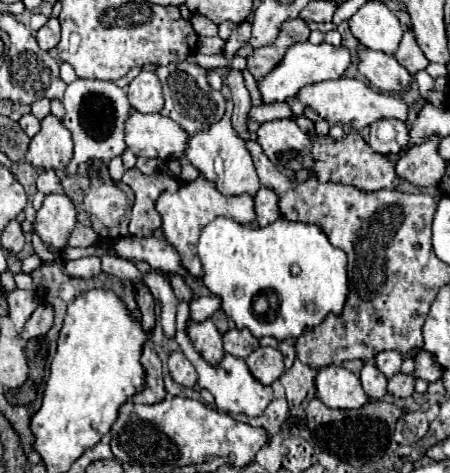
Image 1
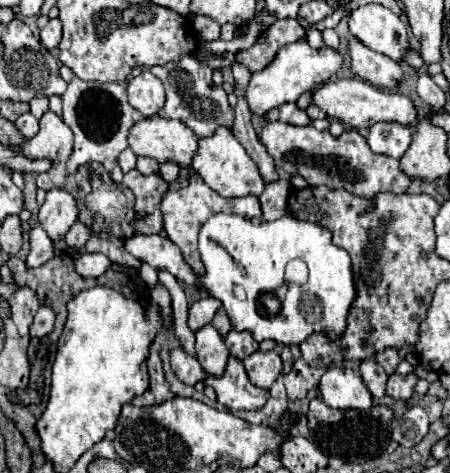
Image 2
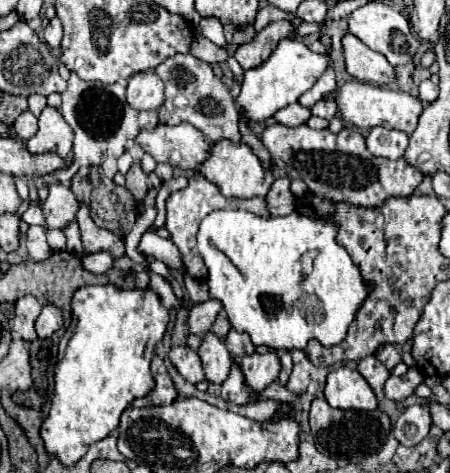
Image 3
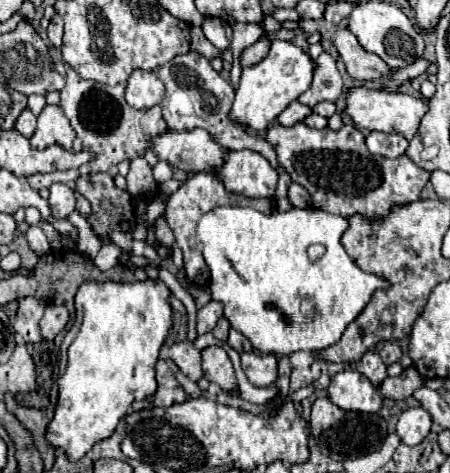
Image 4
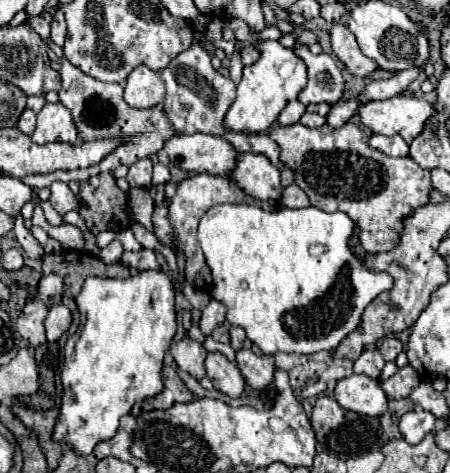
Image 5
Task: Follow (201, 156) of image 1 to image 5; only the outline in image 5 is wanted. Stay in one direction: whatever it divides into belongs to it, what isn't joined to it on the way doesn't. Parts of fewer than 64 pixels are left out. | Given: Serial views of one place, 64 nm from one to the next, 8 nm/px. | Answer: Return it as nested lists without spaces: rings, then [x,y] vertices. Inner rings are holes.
[[[240,154],[238,166],[230,178],[236,180],[246,194],[258,200],[280,200],[284,192],[280,170],[266,156]]]

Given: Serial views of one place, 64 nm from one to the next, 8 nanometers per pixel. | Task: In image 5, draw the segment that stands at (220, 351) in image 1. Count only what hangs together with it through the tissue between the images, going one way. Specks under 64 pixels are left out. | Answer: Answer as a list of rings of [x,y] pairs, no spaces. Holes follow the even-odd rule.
[[[208,354],[206,358],[206,374],[210,376],[216,390],[230,398],[244,396],[246,380],[240,374],[238,366],[230,360],[226,360],[222,354]]]

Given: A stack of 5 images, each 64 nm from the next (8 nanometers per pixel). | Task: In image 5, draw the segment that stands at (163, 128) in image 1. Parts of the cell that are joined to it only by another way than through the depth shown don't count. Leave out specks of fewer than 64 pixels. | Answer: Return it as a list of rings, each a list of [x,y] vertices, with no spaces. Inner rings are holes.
[[[176,134],[164,146],[170,162],[188,172],[206,172],[210,176],[230,176],[236,168],[238,152],[212,134]]]

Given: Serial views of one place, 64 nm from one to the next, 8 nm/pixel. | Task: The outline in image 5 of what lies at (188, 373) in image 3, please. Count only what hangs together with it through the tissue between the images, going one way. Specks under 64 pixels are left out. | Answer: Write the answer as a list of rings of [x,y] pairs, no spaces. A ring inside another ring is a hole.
[[[184,336],[180,342],[174,342],[170,346],[170,354],[172,354],[174,362],[178,364],[178,368],[184,370],[184,372],[188,372],[196,380],[200,380],[200,378],[206,376],[206,372],[204,372],[204,360],[208,356],[208,350],[200,342]]]

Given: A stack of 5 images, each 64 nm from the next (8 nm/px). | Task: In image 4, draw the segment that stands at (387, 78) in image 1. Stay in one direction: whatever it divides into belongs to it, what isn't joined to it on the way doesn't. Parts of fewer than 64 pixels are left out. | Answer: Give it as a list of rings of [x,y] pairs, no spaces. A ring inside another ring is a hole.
[[[348,28],[336,30],[334,46],[340,58],[344,60],[348,74],[356,80],[378,80],[380,76],[386,76],[390,72],[388,64],[380,60],[376,54],[366,52]]]

